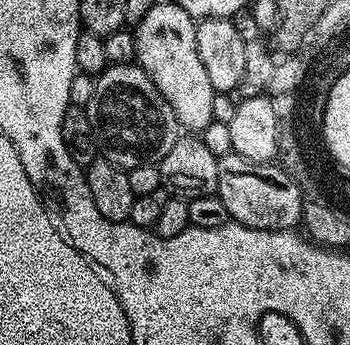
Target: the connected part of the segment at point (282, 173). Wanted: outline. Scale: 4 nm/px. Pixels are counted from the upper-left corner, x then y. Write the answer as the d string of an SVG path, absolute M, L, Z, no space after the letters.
M234 152L222 155L219 159L215 194L222 199L229 218L235 224L251 229L281 231L295 230L301 224L306 198L287 170L272 161L255 162Z

